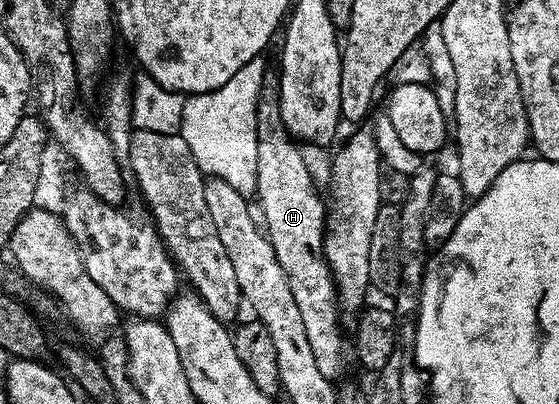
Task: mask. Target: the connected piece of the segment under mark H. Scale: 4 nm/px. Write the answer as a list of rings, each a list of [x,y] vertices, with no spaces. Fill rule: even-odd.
[[[272,70],[265,71],[258,94],[256,133],[258,174],[254,200],[260,203],[262,228],[270,246],[274,246],[278,266],[282,266],[290,282],[290,294],[302,314],[306,339],[310,342],[314,360],[318,362],[318,370],[322,370],[328,380],[335,381],[336,375],[344,368],[344,355],[347,352],[349,355],[350,344],[344,341],[344,332],[340,329],[342,312],[336,298],[336,282],[332,279],[328,259],[324,256],[326,200],[320,197],[321,189],[312,181],[300,148],[286,130],[286,122],[282,122],[280,78]]]

